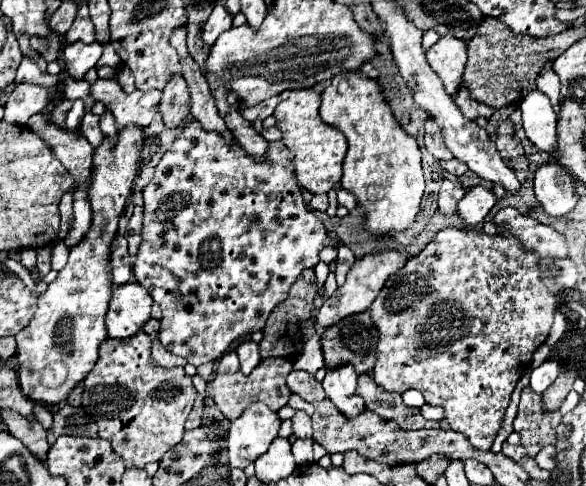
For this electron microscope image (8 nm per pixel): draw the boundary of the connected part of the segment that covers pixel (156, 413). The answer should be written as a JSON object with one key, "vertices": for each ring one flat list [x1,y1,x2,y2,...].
{"vertices":[[144,331,134,333,126,339,104,339,100,345,100,357,94,369,84,379,82,393,82,409,90,415,90,419,98,425,98,437,108,439,112,449,122,457,128,469,142,469,150,461,160,461,168,449,180,443,184,433,184,423,194,405,196,389,192,385,192,377,186,375,184,367,160,367,150,357,150,335]]}

